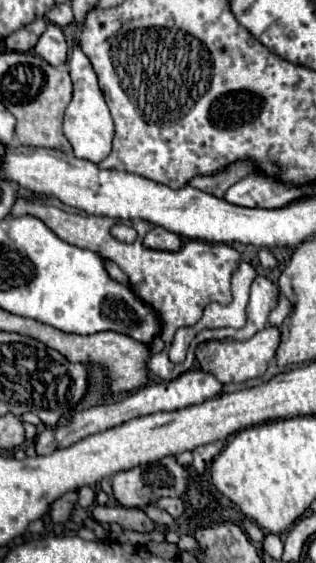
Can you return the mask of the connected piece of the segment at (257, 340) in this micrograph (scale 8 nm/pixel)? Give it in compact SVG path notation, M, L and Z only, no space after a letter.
M268 326L266 330L260 330L250 340L244 340L244 342L230 340L230 338L228 340L202 342L196 348L196 360L198 360L202 372L214 374L222 384L228 384L228 382L244 382L244 380L258 378L258 376L262 376L266 372L268 362L274 358L278 344L280 344L280 332L278 332L278 328Z

